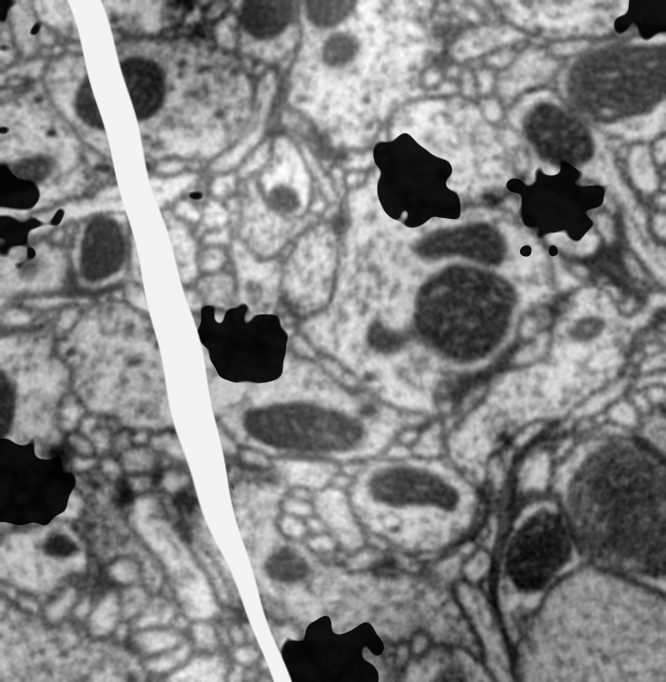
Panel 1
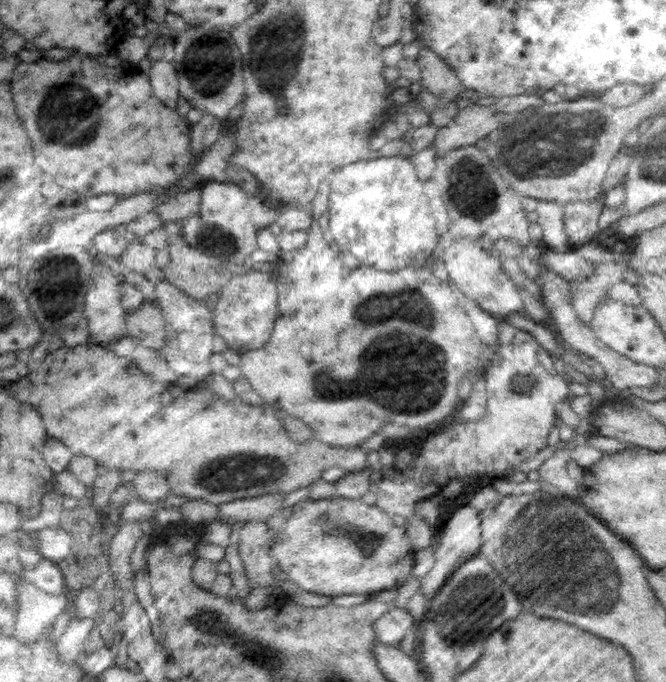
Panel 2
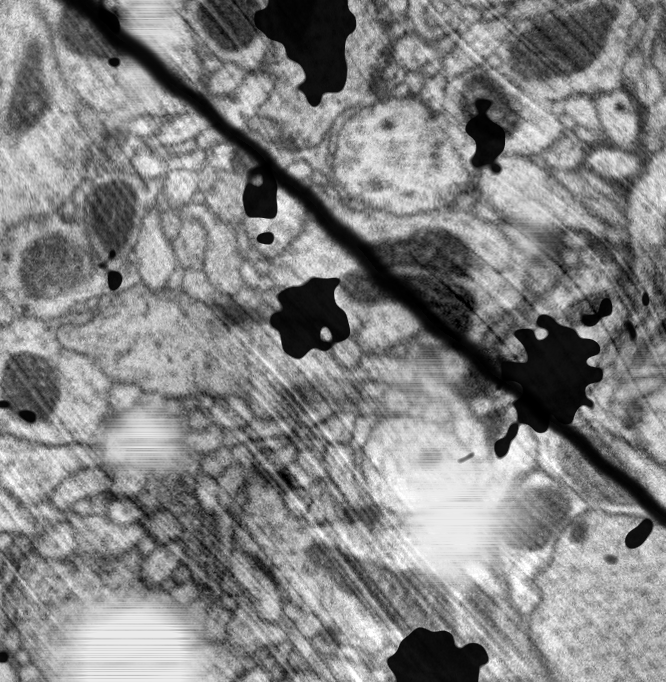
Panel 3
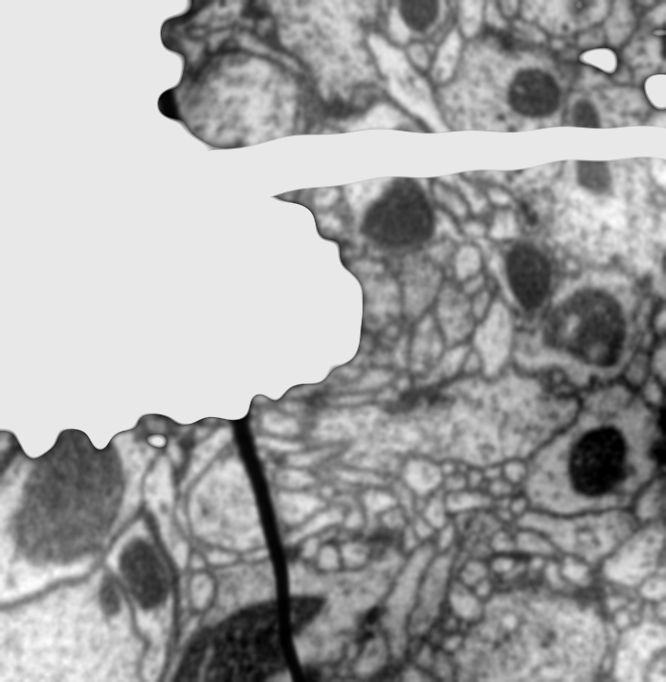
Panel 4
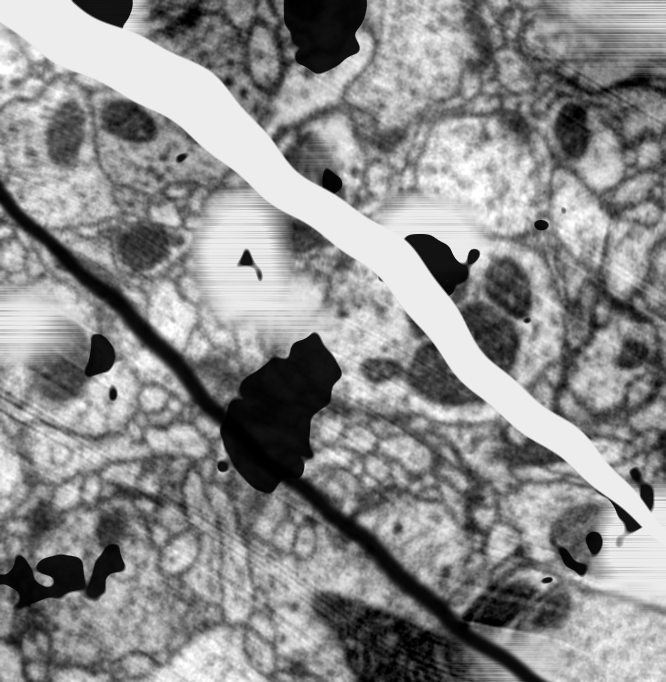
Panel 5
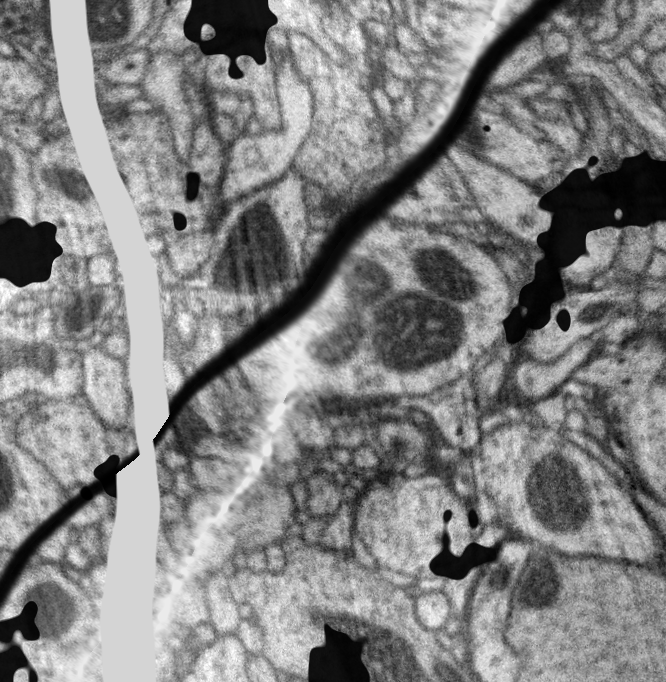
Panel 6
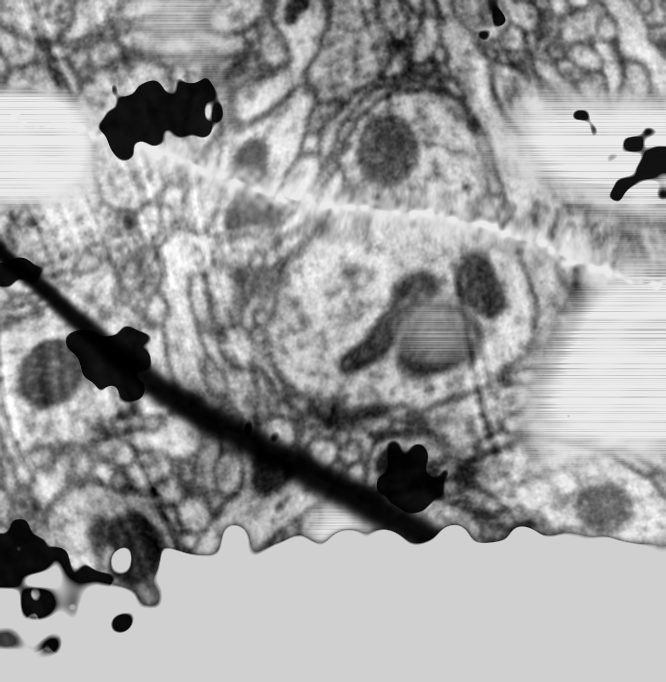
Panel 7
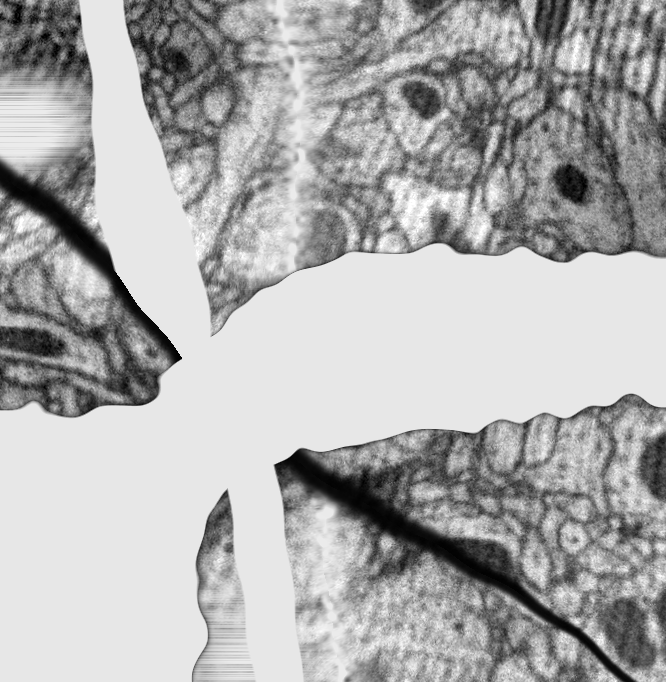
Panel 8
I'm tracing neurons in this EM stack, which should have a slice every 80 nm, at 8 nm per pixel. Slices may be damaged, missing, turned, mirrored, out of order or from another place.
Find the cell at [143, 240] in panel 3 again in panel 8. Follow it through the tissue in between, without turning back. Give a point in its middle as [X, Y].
[538, 445]

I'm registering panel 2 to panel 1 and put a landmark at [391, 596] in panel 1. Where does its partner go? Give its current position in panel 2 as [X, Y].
[278, 642]

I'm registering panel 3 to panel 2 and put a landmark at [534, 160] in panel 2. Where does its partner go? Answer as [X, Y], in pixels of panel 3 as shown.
[548, 62]

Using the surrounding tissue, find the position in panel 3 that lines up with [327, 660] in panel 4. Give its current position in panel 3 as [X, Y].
[311, 615]

